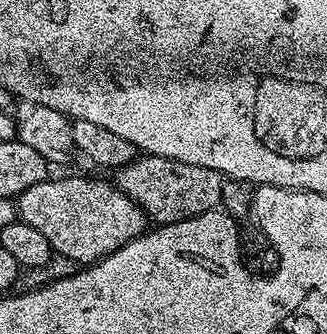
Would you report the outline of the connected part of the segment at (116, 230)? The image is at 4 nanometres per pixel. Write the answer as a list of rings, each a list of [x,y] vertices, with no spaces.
[[[65,176],[62,180],[50,178],[31,186],[31,190],[23,190],[21,196],[16,197],[17,215],[27,226],[35,226],[43,238],[47,238],[54,253],[59,257],[66,256],[74,260],[77,266],[88,266],[97,263],[105,256],[110,256],[136,236],[140,236],[147,228],[147,217],[144,210],[127,194],[119,191],[116,183],[105,180],[92,180],[89,176]]]

